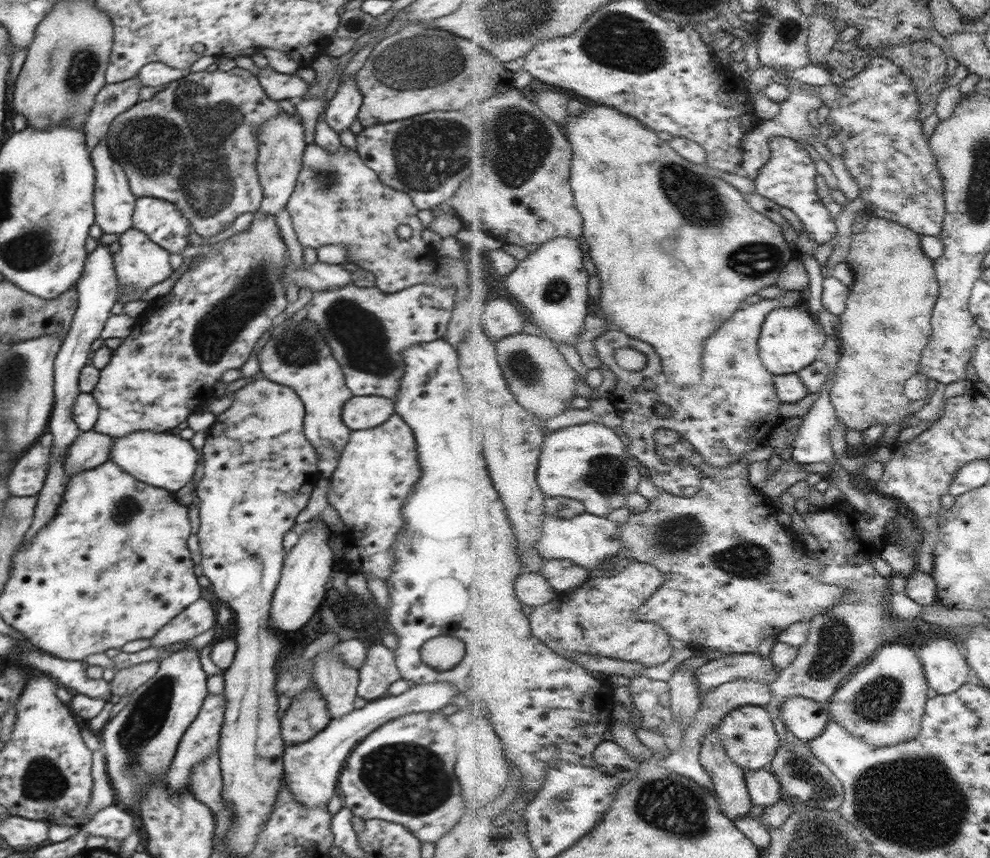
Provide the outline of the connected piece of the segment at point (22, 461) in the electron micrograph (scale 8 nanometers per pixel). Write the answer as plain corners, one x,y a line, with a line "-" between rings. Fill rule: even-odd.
46,430
14,461
8,476
8,491
11,496
37,496
42,490
47,477
53,438

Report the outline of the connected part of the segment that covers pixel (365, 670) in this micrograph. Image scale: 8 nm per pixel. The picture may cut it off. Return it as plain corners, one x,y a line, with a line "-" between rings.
379,640
372,642
366,650
366,662
359,670
357,696
367,702
382,699
387,696
389,686
400,679
394,651

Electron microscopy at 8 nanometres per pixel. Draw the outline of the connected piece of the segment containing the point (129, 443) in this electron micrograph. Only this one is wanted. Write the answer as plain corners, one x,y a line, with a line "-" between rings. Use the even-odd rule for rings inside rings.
138,430
126,436
114,437
109,460
118,464
124,472
130,473
136,480
175,494
188,482
192,482
201,456
202,452
197,451
190,441
182,439
180,435

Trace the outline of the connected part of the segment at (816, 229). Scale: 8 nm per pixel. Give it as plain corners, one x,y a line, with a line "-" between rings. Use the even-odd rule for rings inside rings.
776,136
771,140
770,148
772,157
770,162
761,167
758,175
756,191
770,197
781,206
791,209
803,222
805,231
808,232
820,245
835,243
838,226
826,204
822,202
822,196
818,192
818,166
812,160
808,148
804,143
788,136

